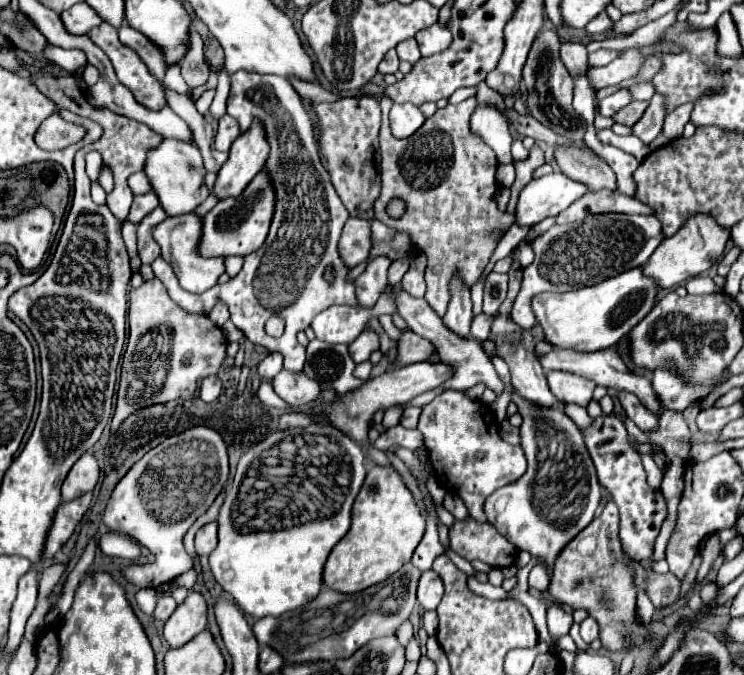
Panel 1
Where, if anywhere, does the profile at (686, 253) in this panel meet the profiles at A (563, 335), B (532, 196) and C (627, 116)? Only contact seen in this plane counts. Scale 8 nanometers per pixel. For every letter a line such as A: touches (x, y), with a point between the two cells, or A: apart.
A: touches (652, 277)
B: apart
C: apart

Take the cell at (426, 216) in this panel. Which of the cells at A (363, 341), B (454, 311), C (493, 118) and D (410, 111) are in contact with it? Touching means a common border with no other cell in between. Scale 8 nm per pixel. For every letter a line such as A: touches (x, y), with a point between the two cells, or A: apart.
A: apart
B: touches (449, 288)
C: touches (480, 135)
D: touches (408, 136)

